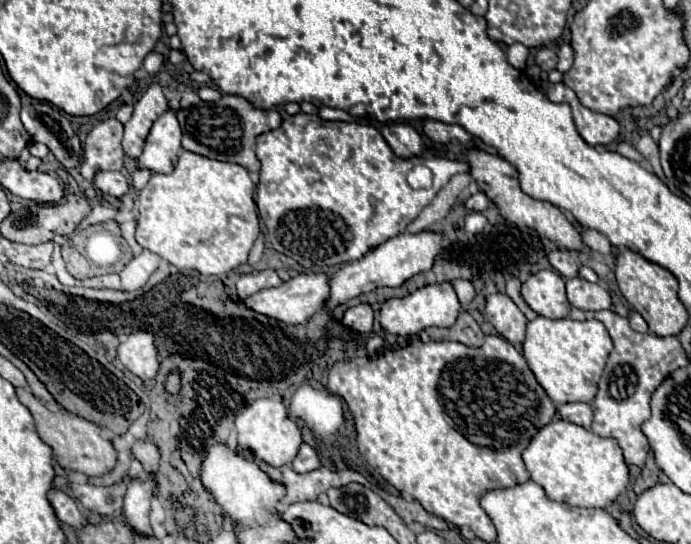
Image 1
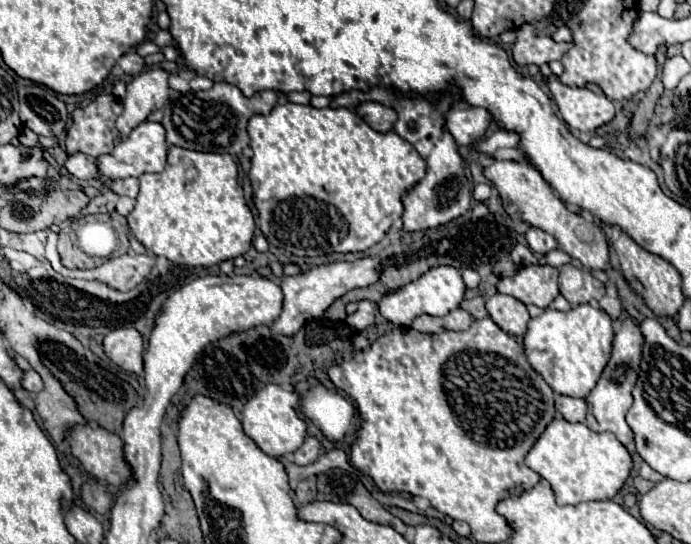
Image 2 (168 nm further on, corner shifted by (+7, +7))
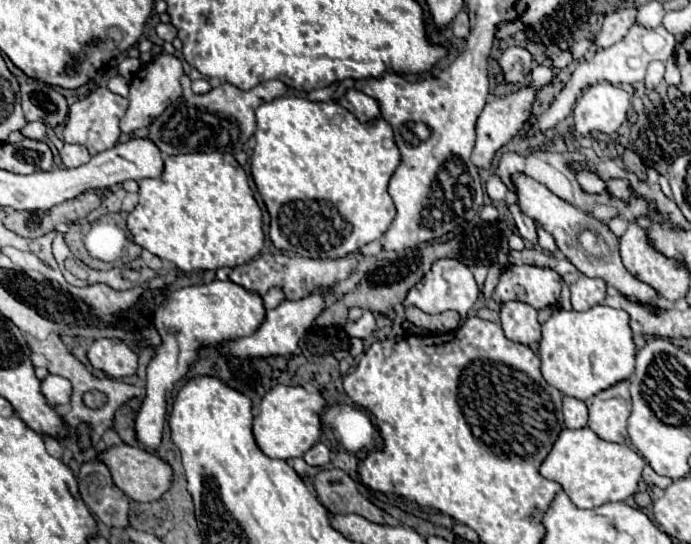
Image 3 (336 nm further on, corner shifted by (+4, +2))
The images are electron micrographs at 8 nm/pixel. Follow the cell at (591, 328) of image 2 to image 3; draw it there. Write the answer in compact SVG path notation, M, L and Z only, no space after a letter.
M601 304L585 312L555 310L555 314L541 326L539 358L541 374L551 386L565 396L587 400L633 374L635 344L629 328L629 314Z

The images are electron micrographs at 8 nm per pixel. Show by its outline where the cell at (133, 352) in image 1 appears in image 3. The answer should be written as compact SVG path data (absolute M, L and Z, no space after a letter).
M99 338L93 342L93 346L87 352L89 362L93 364L93 368L103 370L107 376L111 378L125 378L125 376L133 376L137 372L137 354L119 338Z

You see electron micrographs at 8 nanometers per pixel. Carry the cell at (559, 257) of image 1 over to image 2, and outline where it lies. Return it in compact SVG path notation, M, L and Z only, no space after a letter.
M528 227L526 241L528 241L528 247L532 251L540 253L540 255L544 255L544 253L548 253L548 251L552 251L552 249L558 247L556 239L550 233L546 233L546 231L538 229L538 227Z

